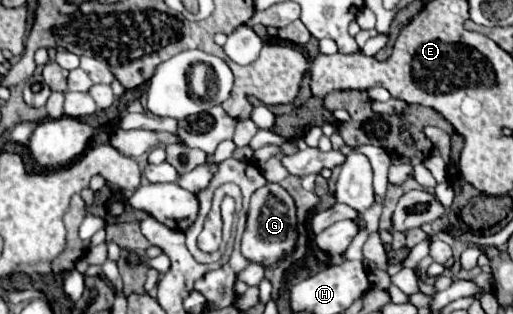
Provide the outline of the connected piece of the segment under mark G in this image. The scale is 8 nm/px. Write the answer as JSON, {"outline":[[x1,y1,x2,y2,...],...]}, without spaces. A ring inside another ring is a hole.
{"outline":[[267,184,251,196,251,206,247,214,247,228,241,240,241,254,251,264,261,264,265,270,277,268,279,260,291,256,297,248,297,206,291,194,279,184]]}

